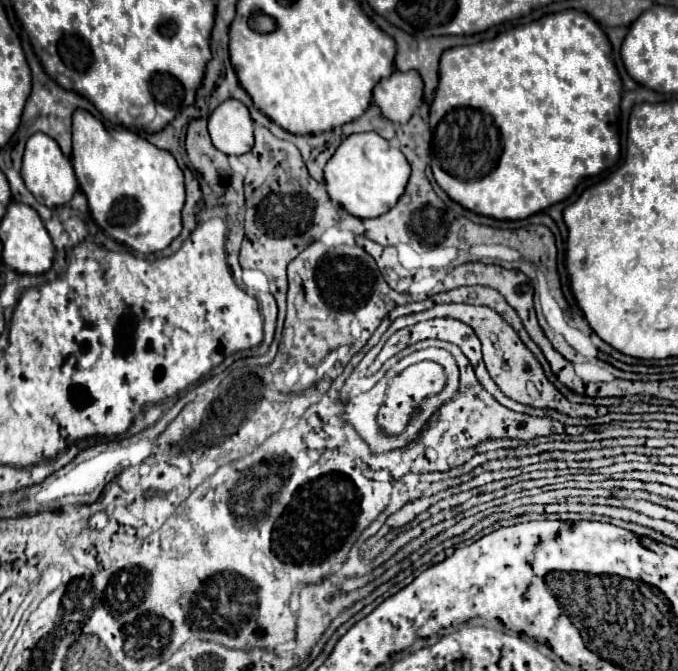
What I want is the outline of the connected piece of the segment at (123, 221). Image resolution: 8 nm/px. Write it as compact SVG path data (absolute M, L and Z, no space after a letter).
M78 109L72 117L72 165L80 183L82 193L88 197L90 213L100 229L120 241L130 245L136 251L152 253L166 249L172 239L180 235L180 211L184 207L184 175L176 159L146 139L138 137L132 131L106 131L102 121L98 121L88 111Z

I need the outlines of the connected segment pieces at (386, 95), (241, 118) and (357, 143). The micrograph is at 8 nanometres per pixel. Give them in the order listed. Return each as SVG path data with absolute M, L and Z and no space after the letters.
M394 71L374 89L374 103L394 123L408 123L424 97L424 81L418 71Z
M228 99L214 109L208 131L214 147L226 155L244 155L254 145L254 121L248 107L236 99Z
M370 131L346 137L332 155L332 159L328 161L324 177L332 201L346 207L346 211L352 213L354 217L366 219L380 217L388 209L392 209L392 205L396 205L396 201L406 189L410 165L400 149L392 147L384 137Z

